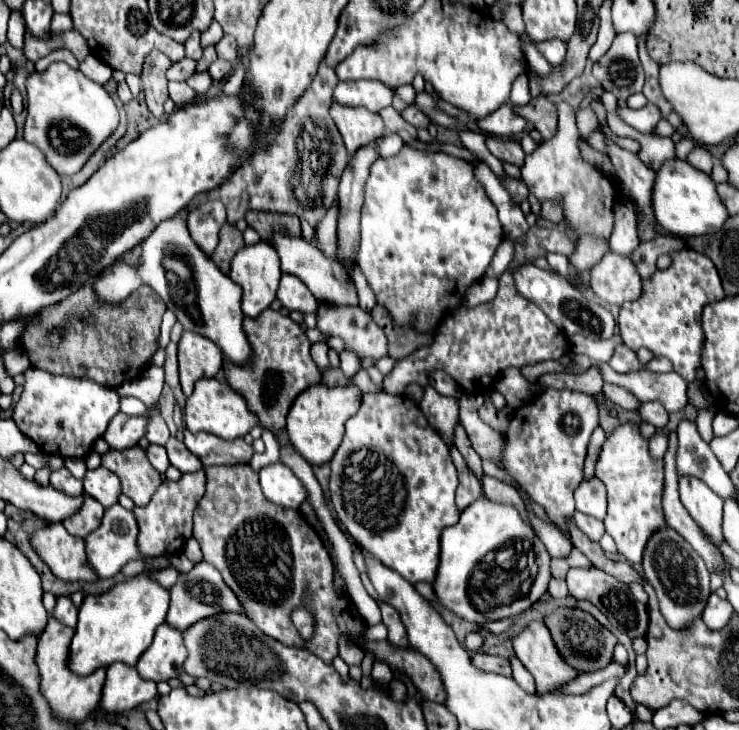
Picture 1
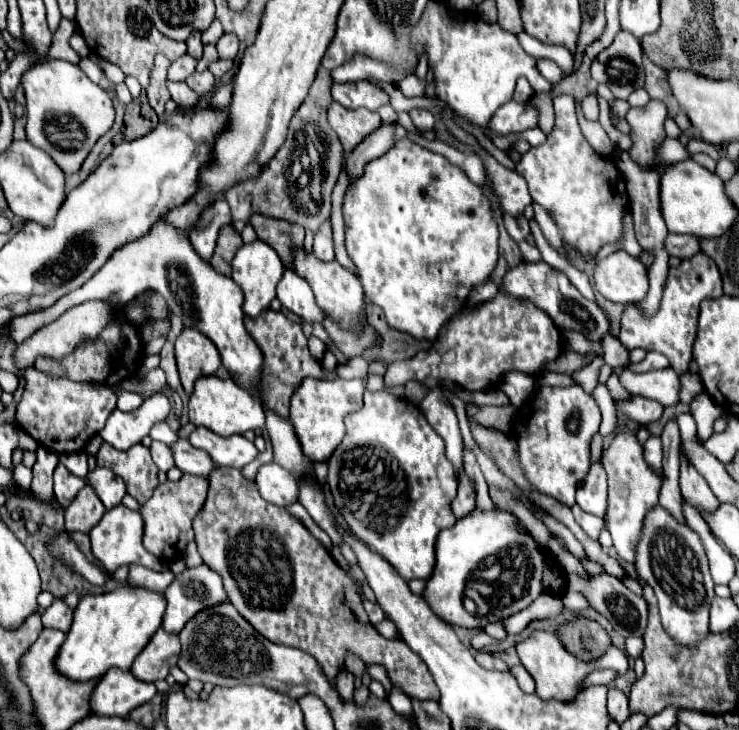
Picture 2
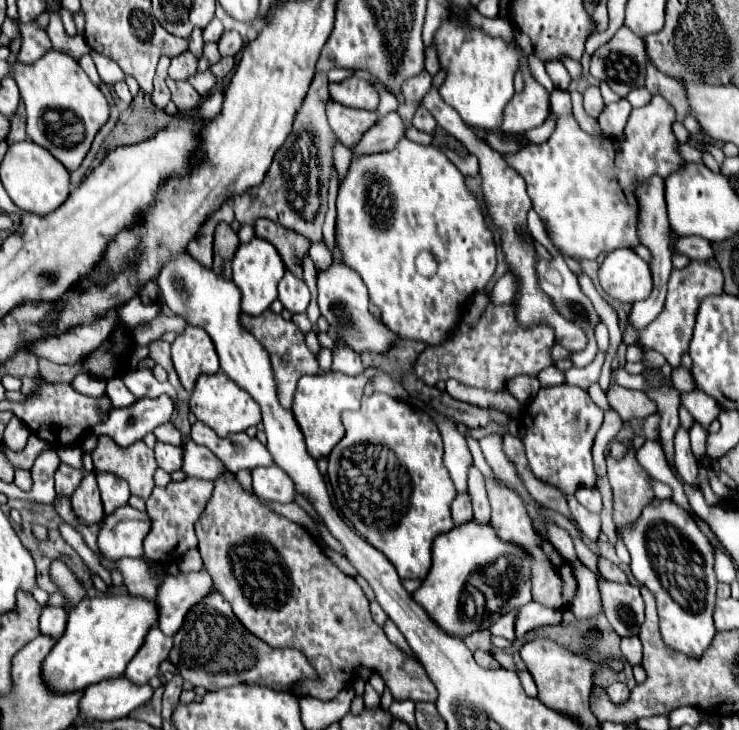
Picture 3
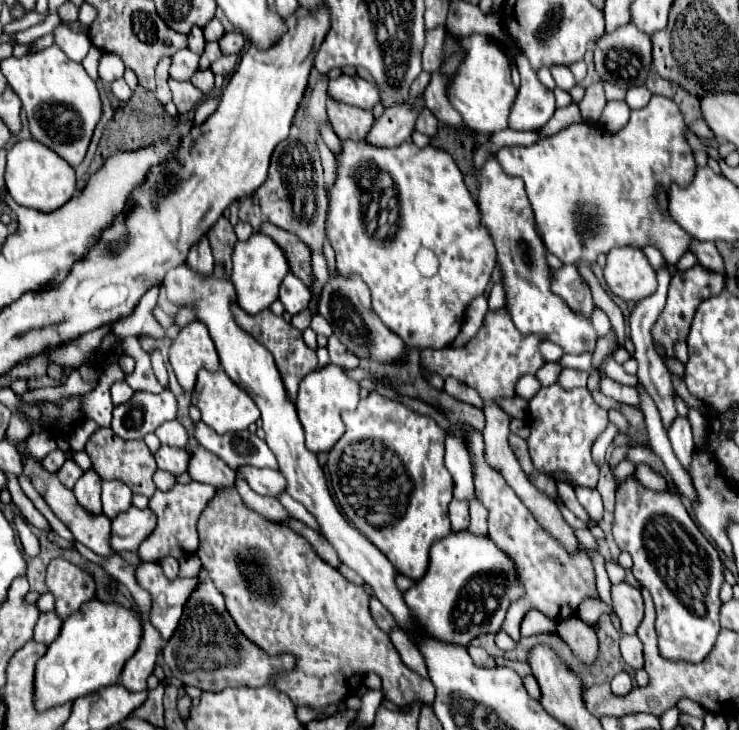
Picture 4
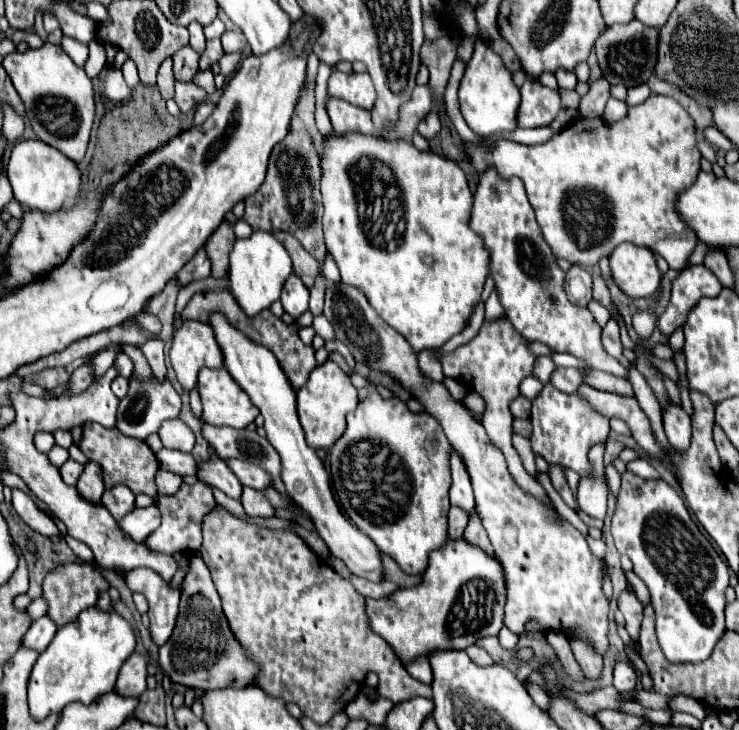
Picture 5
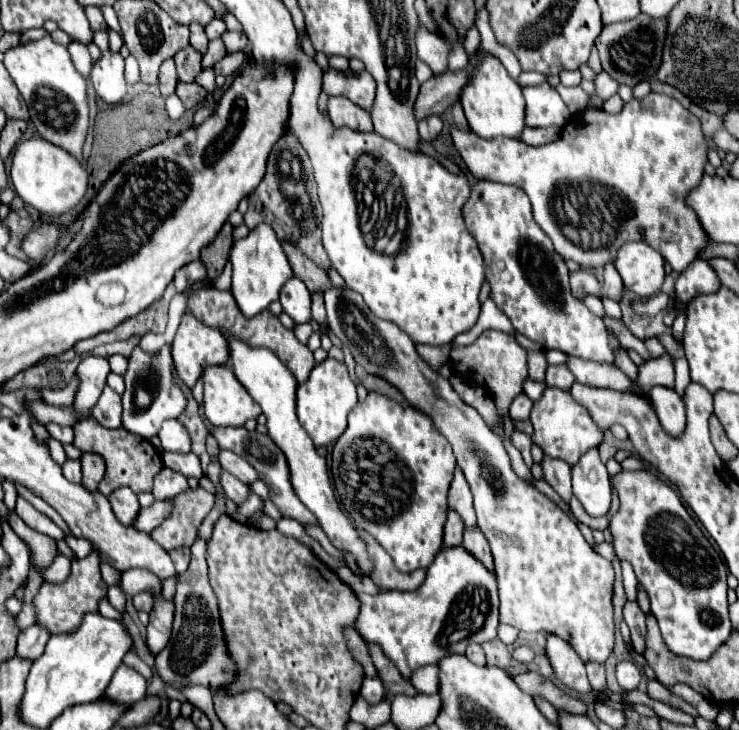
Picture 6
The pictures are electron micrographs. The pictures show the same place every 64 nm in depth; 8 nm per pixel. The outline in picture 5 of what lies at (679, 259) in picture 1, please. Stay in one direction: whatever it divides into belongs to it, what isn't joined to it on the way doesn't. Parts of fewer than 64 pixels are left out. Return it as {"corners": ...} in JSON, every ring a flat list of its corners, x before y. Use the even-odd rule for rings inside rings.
{"corners":[[688,266,684,268,678,278,672,282,672,296,670,304,658,318,658,326,664,334,672,334,674,328,684,326,686,316,690,308,704,296,716,296,720,294,722,284,716,280,716,276,704,266]]}

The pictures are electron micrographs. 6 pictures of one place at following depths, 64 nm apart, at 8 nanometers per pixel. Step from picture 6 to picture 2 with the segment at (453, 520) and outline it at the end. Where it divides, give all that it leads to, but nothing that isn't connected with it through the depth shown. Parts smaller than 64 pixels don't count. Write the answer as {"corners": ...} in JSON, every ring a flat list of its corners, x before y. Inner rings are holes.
{"corners":[[462,474,460,484,458,484,458,496,452,502,452,512,460,520,460,518,468,516,472,510,474,510,474,486,466,478,466,474]]}

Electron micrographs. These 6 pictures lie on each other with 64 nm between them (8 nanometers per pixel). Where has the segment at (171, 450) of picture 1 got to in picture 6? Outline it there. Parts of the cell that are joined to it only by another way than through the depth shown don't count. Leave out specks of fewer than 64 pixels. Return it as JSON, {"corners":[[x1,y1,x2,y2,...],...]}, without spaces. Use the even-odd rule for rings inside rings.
{"corners":[[222,470,222,478,220,478,220,482,222,482,222,488,224,488,226,496,228,496,234,504,242,504,242,502,246,502,248,494,250,494,250,488,244,486,244,482,240,482,236,476,232,476,232,474,224,472,224,470]]}

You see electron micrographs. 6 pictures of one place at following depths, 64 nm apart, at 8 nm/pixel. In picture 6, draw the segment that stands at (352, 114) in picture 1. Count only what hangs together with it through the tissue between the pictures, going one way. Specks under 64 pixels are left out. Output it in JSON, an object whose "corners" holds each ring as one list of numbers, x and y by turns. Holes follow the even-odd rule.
{"corners":[[332,96,328,100,328,114,336,126,348,126,358,132,372,132,370,114,344,96]]}

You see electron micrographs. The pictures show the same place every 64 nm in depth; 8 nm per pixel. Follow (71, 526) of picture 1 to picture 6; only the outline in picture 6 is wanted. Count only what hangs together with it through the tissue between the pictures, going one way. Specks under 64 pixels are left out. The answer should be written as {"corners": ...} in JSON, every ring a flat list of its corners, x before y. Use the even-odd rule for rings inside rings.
{"corners":[[84,452,80,462,82,462,82,486,86,486,88,490,94,492,98,482,106,474,104,458,100,454,94,454,94,452]]}

